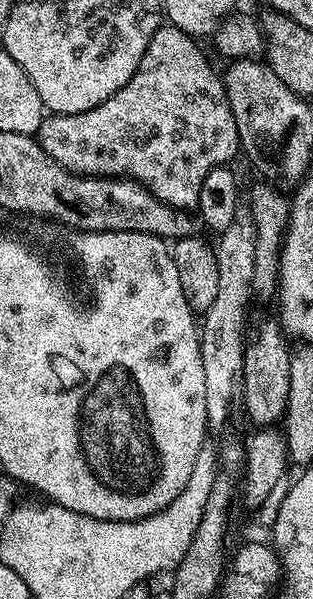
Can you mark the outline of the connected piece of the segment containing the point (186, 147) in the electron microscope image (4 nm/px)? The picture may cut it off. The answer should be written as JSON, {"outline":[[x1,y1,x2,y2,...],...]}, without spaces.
{"outline":[[159,26,156,34,152,34,152,42,148,42,148,50,144,50,144,58,140,58,140,66,136,74,112,98,100,102,100,106,92,106,92,110,84,110,80,114,50,114,42,121,42,125,37,130,36,139,38,145,47,152,60,166,64,166,69,172,78,172,82,176,112,176,115,178,129,178,137,180,139,184,146,187,156,198,160,198,168,206,173,208,185,208,194,210,198,207,200,198,200,186,204,184,204,178,208,176,214,168,221,168,231,163,230,159,240,152,238,142,238,131,236,122,232,118,232,106,226,97,226,86,221,75,214,73,212,65,206,61,206,56,195,37,190,36,184,30,173,26]]}

